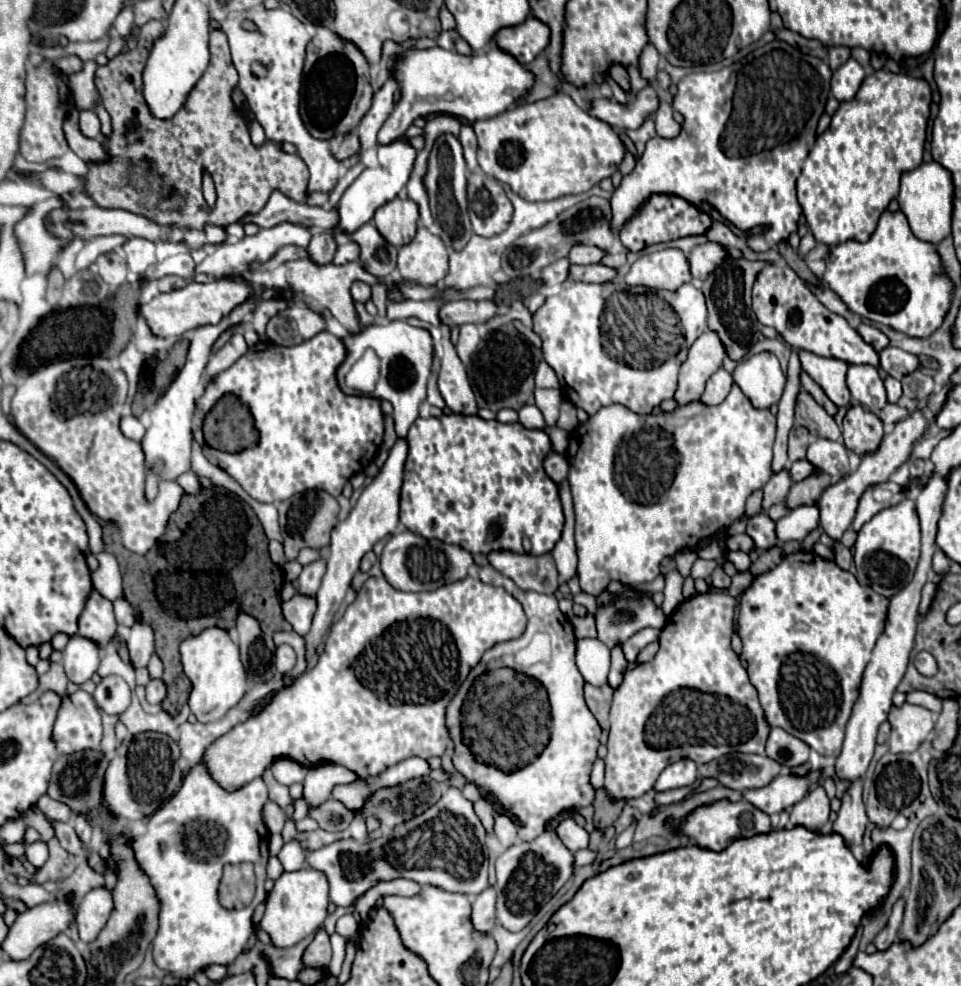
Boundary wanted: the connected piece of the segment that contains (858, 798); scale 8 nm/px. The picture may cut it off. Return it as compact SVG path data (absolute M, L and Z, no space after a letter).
M854 781L842 799L842 807L838 811L838 819L832 823L832 831L842 835L846 845L852 847L852 845L862 845L866 825L868 817L862 801L862 783Z

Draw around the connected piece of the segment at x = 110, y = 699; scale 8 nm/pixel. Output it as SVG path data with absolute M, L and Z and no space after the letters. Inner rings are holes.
M118 675L104 677L94 691L94 701L108 715L122 715L130 707L130 687Z

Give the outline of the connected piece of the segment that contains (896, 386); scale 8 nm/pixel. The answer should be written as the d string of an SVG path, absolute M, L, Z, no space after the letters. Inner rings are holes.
M886 377L884 385L886 385L886 393L888 393L888 403L898 403L898 399L902 397L900 381L894 379L894 377Z

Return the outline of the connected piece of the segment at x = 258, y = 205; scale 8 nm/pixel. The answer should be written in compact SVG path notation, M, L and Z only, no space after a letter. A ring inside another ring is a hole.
M148 21L138 31L138 47L136 49L116 55L112 61L108 61L108 65L98 67L98 71L96 71L96 87L102 95L104 109L112 117L114 135L110 135L106 139L106 149L112 155L112 159L108 163L88 165L90 171L86 175L86 187L88 187L90 197L100 207L126 209L126 211L144 215L144 217L160 223L160 225L174 225L174 227L180 227L180 229L194 227L194 229L200 229L200 231L204 229L206 223L230 225L230 223L236 223L246 213L262 211L262 207L268 203L272 191L282 191L292 201L304 203L306 195L308 195L308 189L306 189L308 187L308 167L306 167L306 163L298 155L284 153L272 141L266 141L260 147L256 147L250 141L248 125L246 125L244 117L234 109L230 93L238 83L238 73L232 65L228 39L226 39L222 29L212 29L210 31L210 65L204 71L204 75L200 77L200 81L196 83L196 87L190 91L184 107L172 119L166 119L166 121L154 119L150 115L146 103L144 103L144 97L142 97L142 69L146 65L152 43L162 33L164 33L164 23L162 21ZM128 119L136 119L138 127L128 129L126 127ZM202 169L212 173L214 183L216 183L216 193L218 193L216 207L210 213L206 209L204 199L200 201L200 197L194 197L194 201L192 201L192 191L194 189L198 191L198 195L202 193L200 187L198 187L198 179L202 175ZM182 175L186 177L184 183L180 183Z

